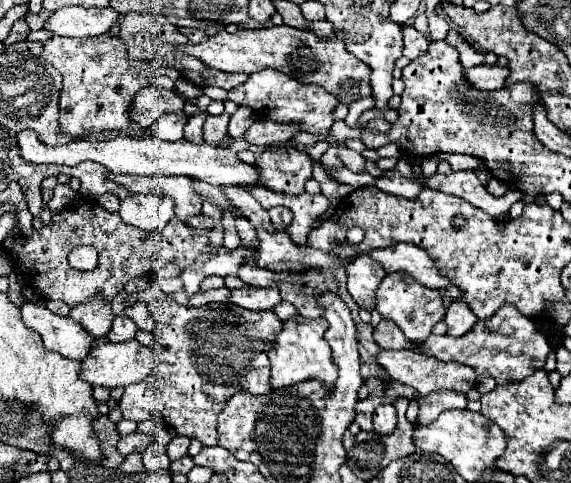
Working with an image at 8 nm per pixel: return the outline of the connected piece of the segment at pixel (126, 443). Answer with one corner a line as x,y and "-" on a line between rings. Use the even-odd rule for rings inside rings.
134,431
134,433
130,433
130,435
126,435
126,437
120,439
118,451
120,451
122,455
134,453
134,451
144,451
152,441
154,441
152,435
142,435
142,433

